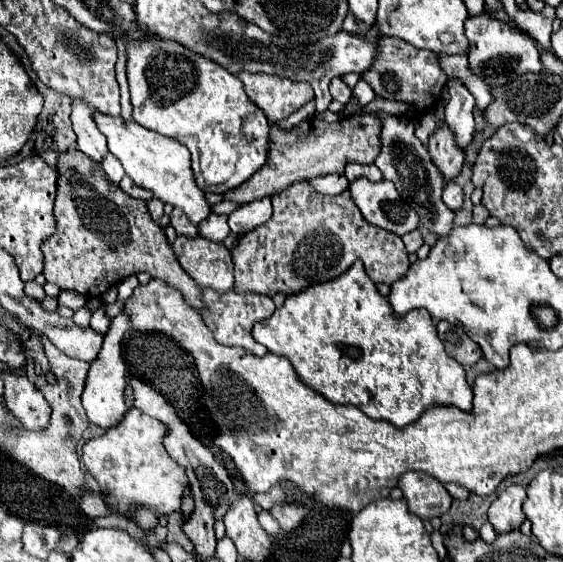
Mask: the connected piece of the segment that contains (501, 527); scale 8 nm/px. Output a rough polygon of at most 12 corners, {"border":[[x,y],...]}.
{"border":[[510,485],[488,509],[496,533],[518,529],[526,487]]}

